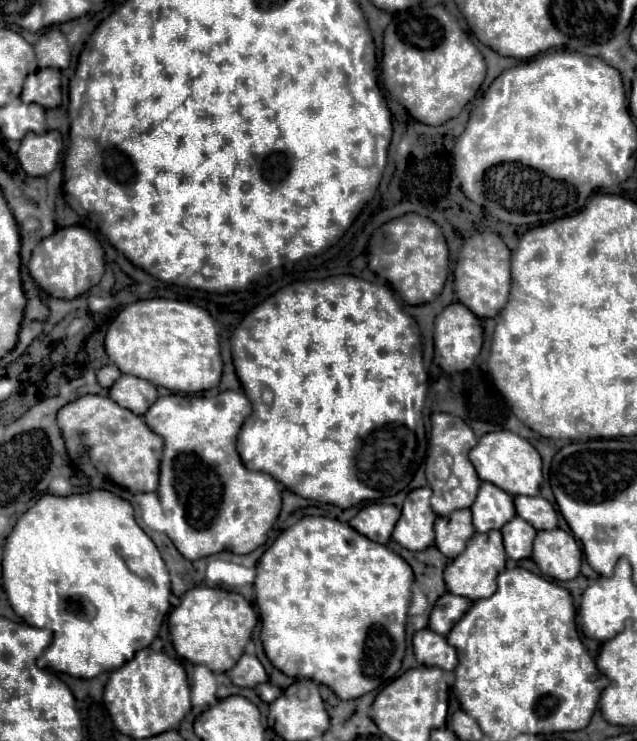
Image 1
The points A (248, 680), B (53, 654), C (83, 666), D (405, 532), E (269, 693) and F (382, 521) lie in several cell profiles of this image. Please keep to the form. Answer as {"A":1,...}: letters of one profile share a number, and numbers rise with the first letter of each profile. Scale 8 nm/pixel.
{"A":1,"B":2,"C":2,"D":3,"E":4,"F":5}

